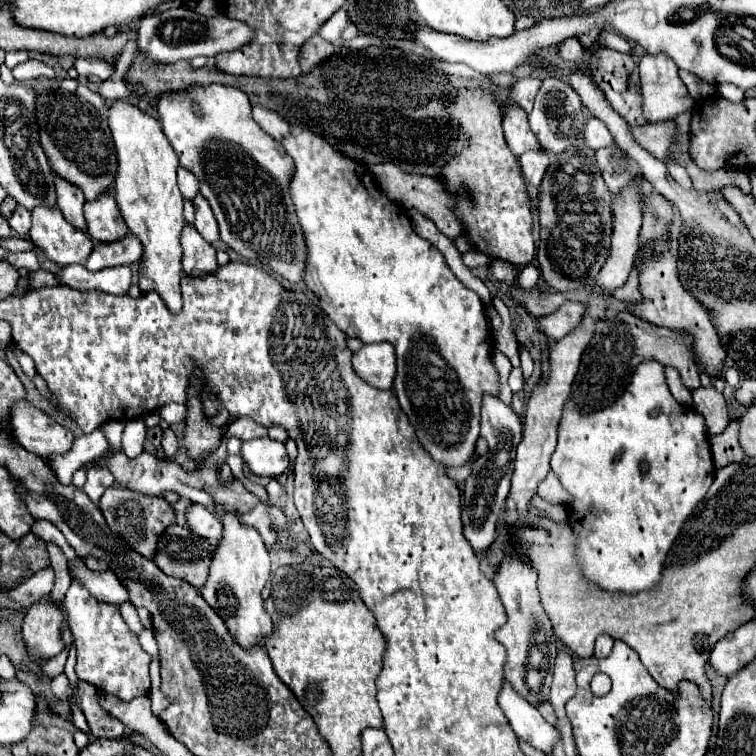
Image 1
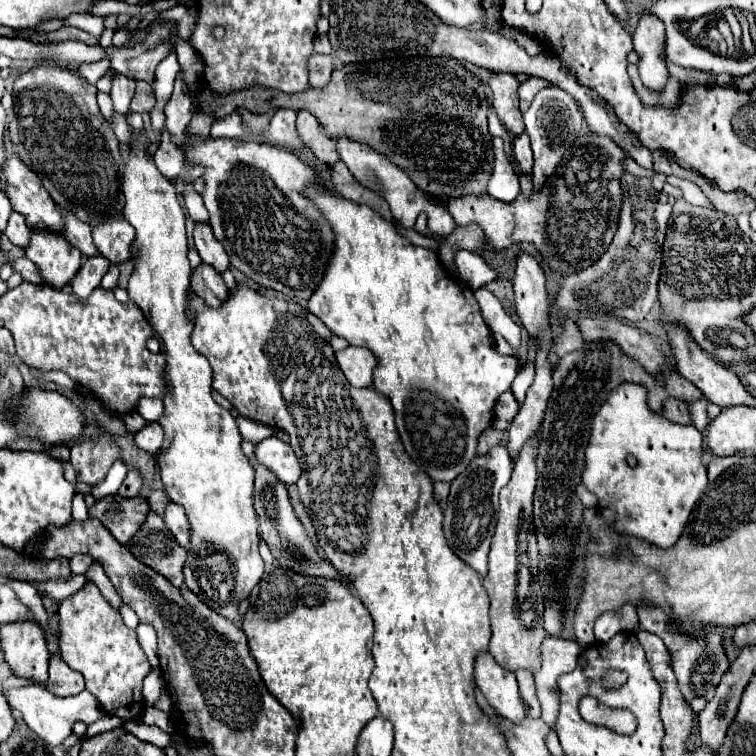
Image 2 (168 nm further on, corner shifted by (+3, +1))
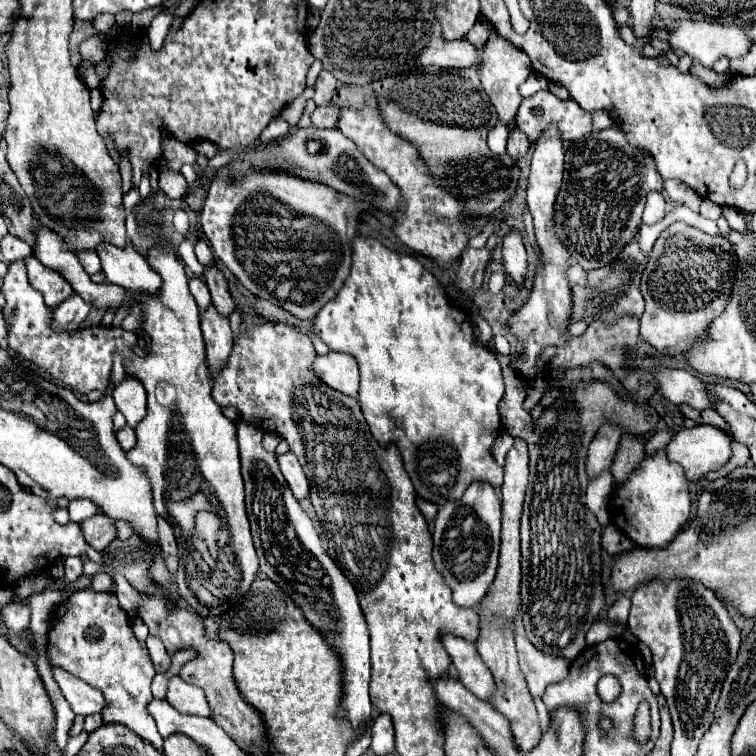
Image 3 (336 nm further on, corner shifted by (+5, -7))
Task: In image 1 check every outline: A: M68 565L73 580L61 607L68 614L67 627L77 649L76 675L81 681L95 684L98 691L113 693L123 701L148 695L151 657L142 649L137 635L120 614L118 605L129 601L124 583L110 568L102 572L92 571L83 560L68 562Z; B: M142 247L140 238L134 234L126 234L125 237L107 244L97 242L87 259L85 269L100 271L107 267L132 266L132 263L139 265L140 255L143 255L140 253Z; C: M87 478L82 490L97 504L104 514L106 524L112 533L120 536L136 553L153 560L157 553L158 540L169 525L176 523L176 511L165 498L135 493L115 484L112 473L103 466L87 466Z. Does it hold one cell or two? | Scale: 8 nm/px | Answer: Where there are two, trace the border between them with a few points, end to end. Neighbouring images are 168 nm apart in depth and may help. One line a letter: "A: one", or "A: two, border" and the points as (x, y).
A: two, border (73, 580), (78, 580), (98, 600), (117, 606)
B: one
C: two, border (115, 484), (112, 484), (103, 492), (97, 503)

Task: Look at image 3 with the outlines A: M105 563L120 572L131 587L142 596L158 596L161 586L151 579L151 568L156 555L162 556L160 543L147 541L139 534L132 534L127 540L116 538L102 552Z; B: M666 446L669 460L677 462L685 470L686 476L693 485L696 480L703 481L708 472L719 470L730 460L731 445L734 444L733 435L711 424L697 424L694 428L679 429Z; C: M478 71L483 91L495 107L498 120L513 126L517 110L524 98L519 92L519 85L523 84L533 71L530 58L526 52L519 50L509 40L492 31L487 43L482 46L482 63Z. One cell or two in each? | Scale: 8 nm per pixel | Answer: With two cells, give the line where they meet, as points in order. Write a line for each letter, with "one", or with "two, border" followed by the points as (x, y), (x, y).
A: one
B: one
C: one

